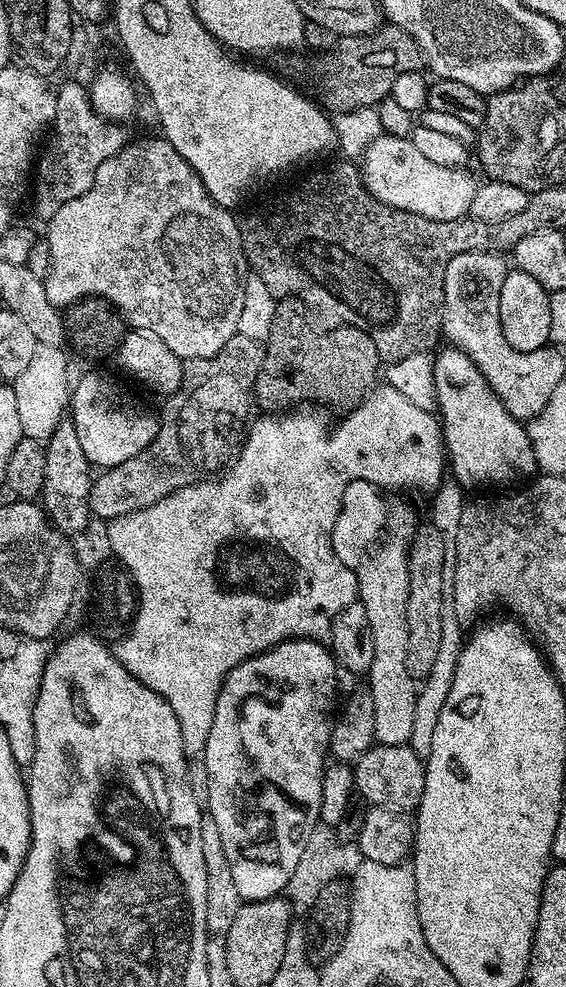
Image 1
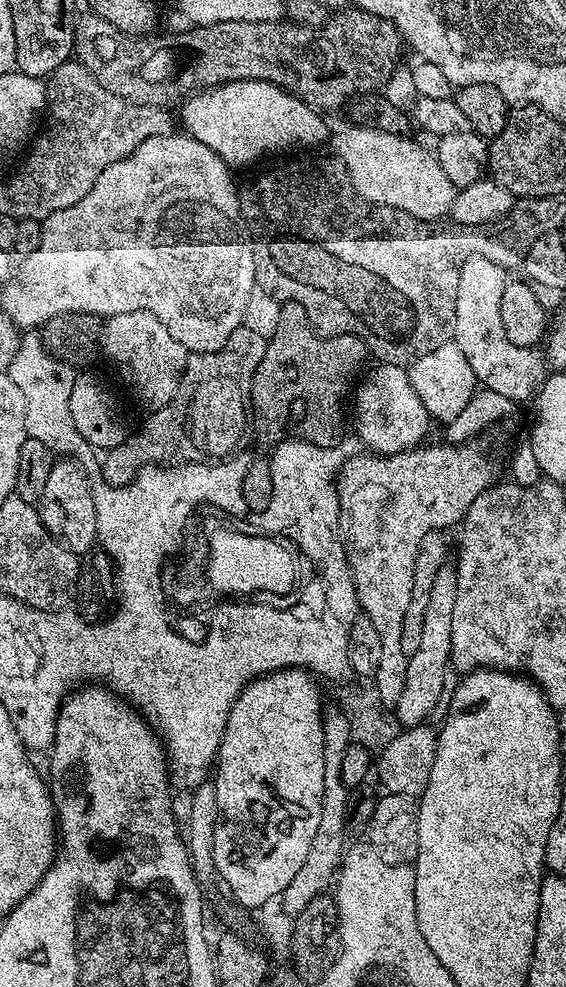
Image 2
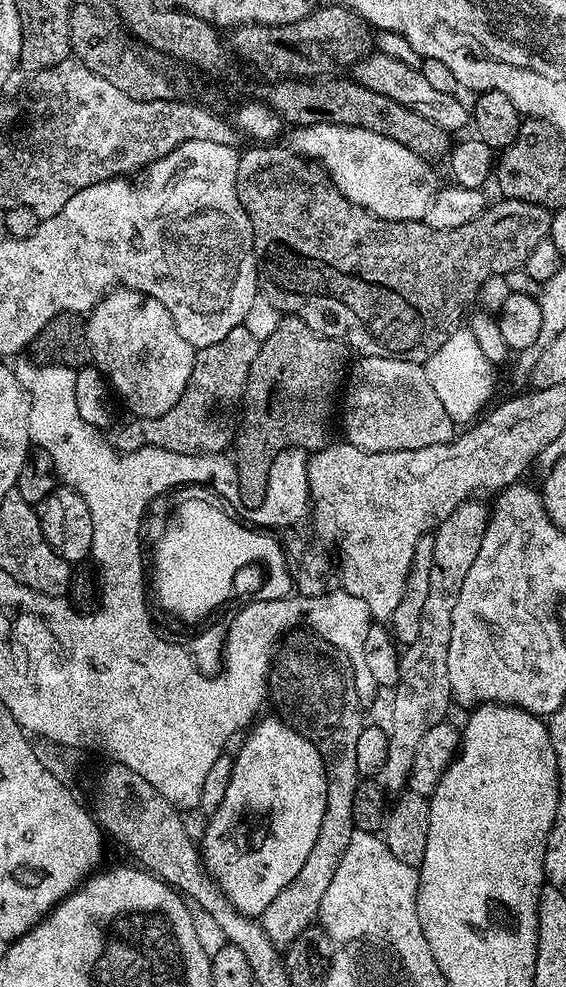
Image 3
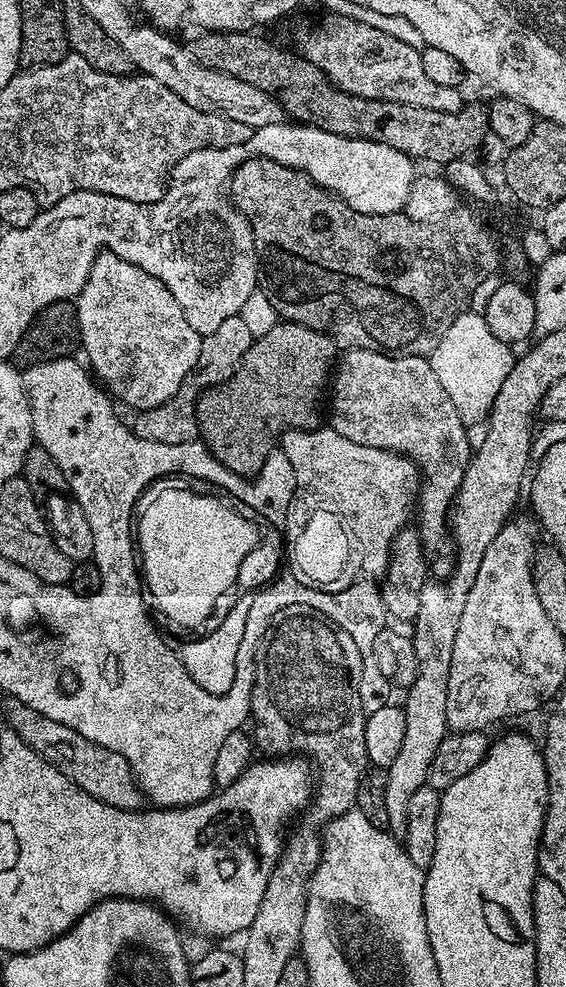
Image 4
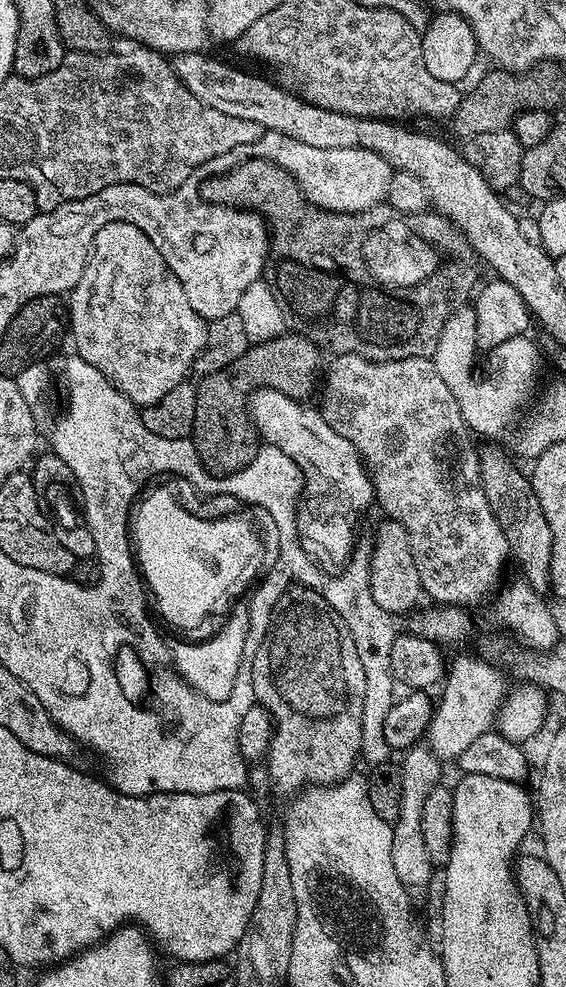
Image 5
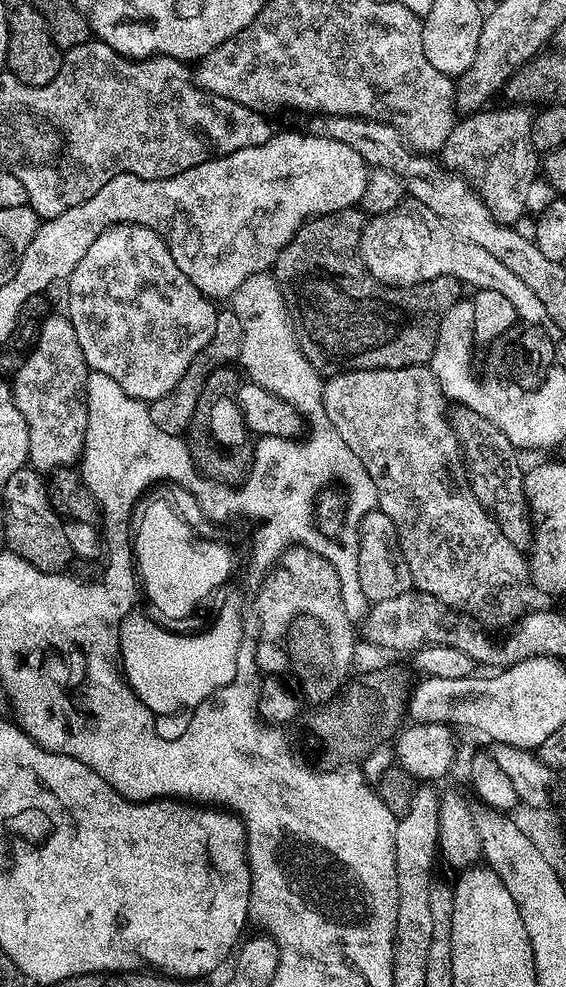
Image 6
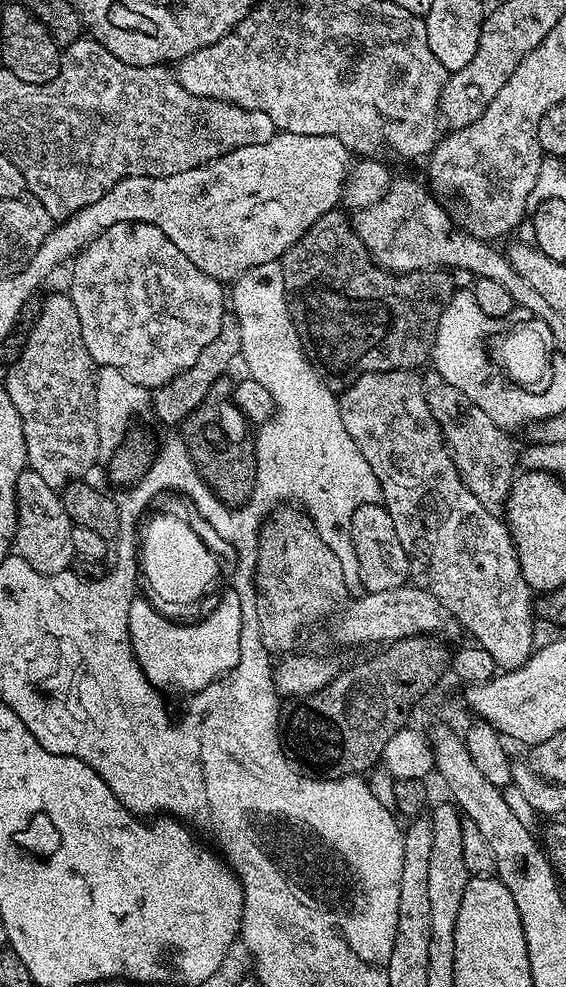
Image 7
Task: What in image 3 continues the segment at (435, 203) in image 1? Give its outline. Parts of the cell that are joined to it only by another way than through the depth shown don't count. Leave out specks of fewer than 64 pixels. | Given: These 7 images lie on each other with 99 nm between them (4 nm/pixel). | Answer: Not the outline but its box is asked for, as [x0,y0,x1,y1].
[286,124,438,220]

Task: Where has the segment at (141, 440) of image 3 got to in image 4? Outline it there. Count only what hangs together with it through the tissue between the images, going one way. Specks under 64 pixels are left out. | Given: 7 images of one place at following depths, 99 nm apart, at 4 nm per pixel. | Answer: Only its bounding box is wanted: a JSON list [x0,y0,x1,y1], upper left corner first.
[130,316,253,446]

